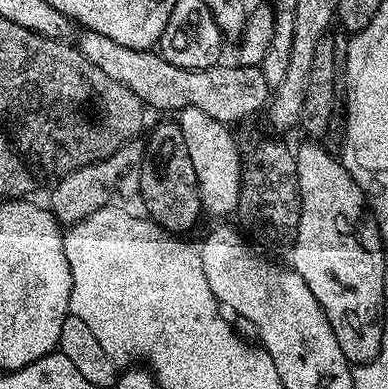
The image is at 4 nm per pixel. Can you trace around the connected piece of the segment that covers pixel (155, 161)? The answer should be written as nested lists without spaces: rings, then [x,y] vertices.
[[[178,122],[163,123],[155,131],[151,143],[159,147],[155,156],[144,158],[141,169],[141,185],[138,198],[143,199],[142,210],[146,212],[152,223],[162,227],[168,233],[191,231],[204,214],[203,202],[199,196],[197,172],[193,169],[193,161],[189,158],[189,149],[185,149],[185,137],[181,137]]]

